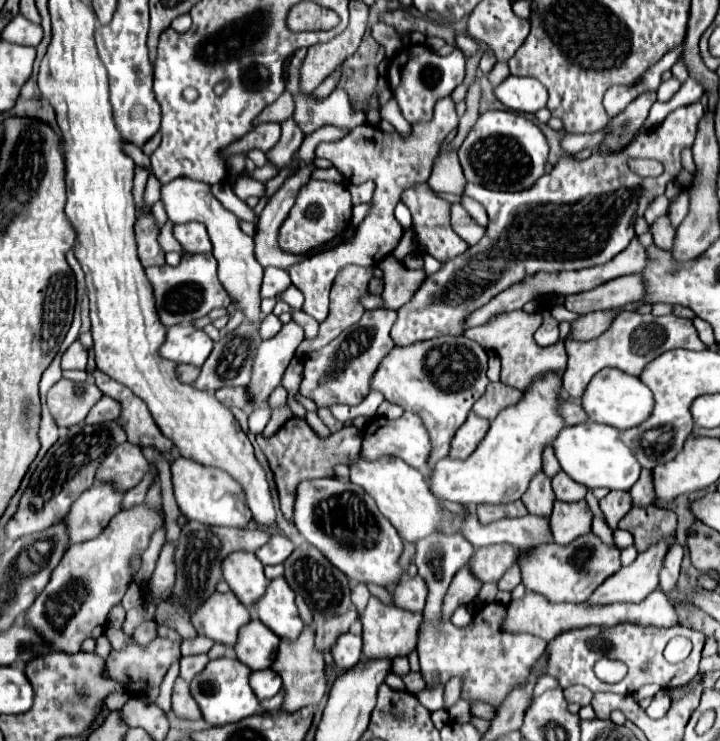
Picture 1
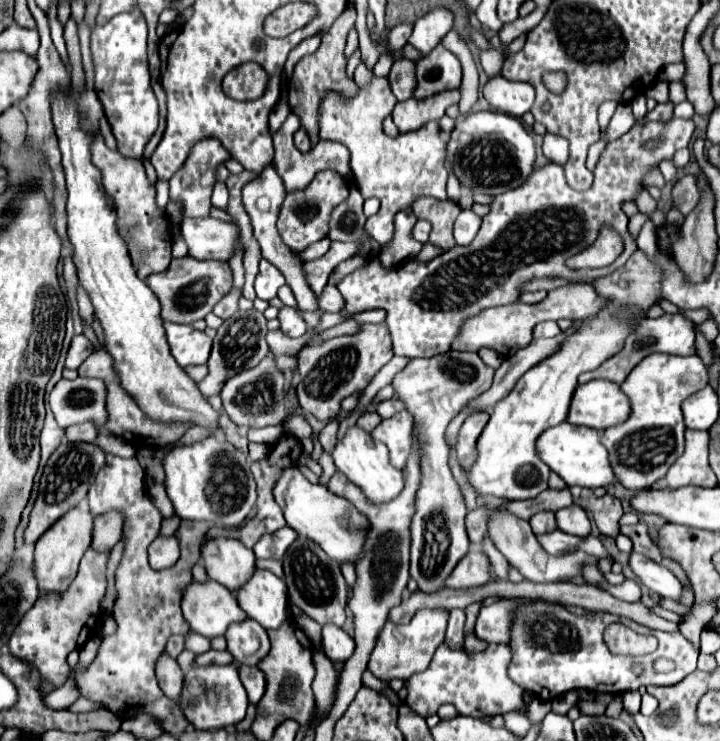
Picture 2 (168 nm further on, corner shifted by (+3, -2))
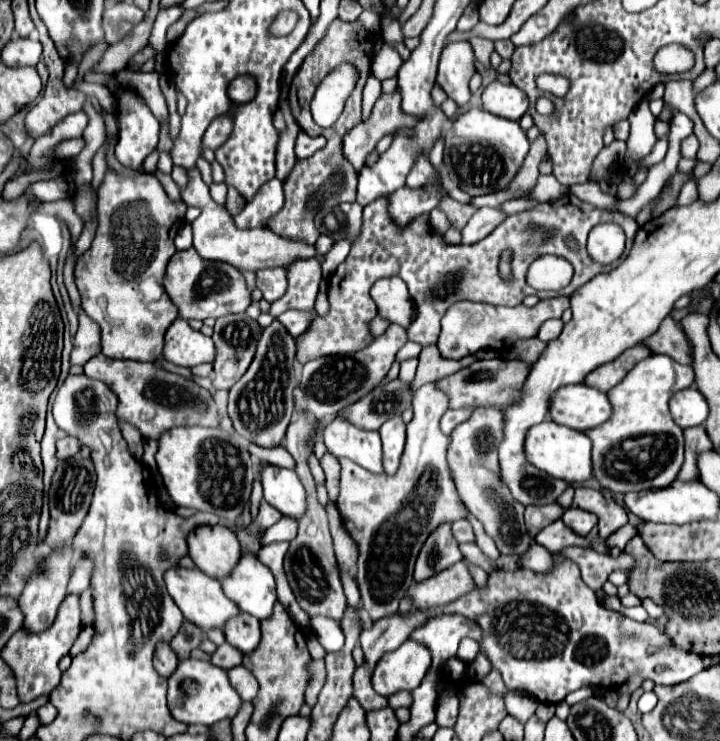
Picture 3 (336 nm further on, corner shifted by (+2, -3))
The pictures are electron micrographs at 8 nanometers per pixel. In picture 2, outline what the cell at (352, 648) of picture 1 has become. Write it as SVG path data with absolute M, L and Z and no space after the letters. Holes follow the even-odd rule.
M325 624L323 626L323 640L321 640L321 648L323 652L333 660L333 662L345 662L353 650L355 650L355 642L353 638L339 626L333 624Z

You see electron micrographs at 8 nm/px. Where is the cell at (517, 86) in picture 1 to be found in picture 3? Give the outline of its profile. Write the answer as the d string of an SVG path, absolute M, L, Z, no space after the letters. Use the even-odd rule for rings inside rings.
M492 81L484 89L482 103L486 111L512 121L520 121L528 111L528 95L516 85L504 85L500 81Z

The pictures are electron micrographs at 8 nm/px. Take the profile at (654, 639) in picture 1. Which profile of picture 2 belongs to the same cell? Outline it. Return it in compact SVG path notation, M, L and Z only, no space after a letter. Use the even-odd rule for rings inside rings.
M535 600L535 604L523 604L523 608L519 608L521 612L515 614L515 628L511 630L511 664L509 664L509 678L519 684L523 690L533 692L539 700L553 700L555 696L561 696L569 690L591 690L591 692L607 692L607 694L619 694L619 692L627 692L627 690L637 690L639 686L671 686L677 684L679 680L683 680L685 676L689 676L691 672L695 672L697 668L697 650L693 648L693 644L681 634L681 632L661 632L661 630L651 630L645 628L637 622L633 622L631 618L623 618L623 616L615 616L615 614L607 614L607 612L599 612L599 610L591 610L595 612L595 616L587 618L587 616L575 616L573 612L567 612L567 608L563 604L555 604L549 600ZM611 622L623 622L625 626L633 628L635 632L641 634L653 634L659 640L659 648L645 656L645 658L635 658L635 656L613 656L603 640L603 630L607 628L607 624ZM655 658L669 658L677 664L677 668L671 674L657 674L653 670L653 662ZM635 664L645 666L645 672L635 674L633 666Z

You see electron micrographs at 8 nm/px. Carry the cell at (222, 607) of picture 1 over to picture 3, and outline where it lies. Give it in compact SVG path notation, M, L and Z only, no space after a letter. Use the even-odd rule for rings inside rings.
M172 567L164 573L164 581L168 587L168 593L174 597L174 603L180 607L182 615L198 625L204 631L210 629L222 629L228 619L236 617L240 609L224 595L220 581L204 575L200 569L184 569L184 567Z

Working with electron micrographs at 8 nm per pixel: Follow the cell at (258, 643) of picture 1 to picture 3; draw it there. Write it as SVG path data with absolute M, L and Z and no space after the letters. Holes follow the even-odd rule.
M238 613L224 627L224 635L226 635L226 641L232 647L240 649L244 655L252 653L260 645L260 637L262 637L260 635L260 621L252 615Z

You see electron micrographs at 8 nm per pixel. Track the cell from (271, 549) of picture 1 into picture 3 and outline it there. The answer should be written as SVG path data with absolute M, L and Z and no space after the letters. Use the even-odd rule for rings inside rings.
M282 517L276 525L264 531L264 535L260 537L260 545L270 545L276 541L292 541L296 535L298 535L298 523L290 521L288 517Z

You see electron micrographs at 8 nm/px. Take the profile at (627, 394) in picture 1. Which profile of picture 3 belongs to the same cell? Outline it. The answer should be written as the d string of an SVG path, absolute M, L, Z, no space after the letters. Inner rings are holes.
M586 383L566 385L556 393L556 397L552 397L550 419L558 425L588 431L608 421L610 415L612 405L608 395L600 389L588 387Z

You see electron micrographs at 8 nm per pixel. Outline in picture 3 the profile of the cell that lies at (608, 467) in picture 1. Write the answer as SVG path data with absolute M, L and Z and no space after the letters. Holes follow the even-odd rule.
M544 421L540 425L534 425L528 431L526 443L524 443L526 457L532 465L538 469L546 471L548 475L562 479L570 485L582 485L594 477L594 467L592 467L592 441L584 431L576 431L570 427L556 425L554 421Z

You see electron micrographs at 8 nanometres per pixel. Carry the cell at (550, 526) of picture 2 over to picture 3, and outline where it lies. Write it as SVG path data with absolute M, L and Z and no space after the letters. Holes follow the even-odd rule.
M560 519L554 521L552 525L544 527L536 535L536 543L542 545L542 547L546 547L550 553L558 553L560 549L564 549L564 545L584 545L584 547L590 545L586 539L582 539L572 529L568 529Z

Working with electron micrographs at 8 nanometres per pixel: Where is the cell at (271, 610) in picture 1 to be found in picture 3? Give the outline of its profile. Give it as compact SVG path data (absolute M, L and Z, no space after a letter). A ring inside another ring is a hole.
M242 555L236 569L222 581L226 597L230 597L244 613L256 619L268 619L276 603L276 583L272 571L262 565L256 555Z

